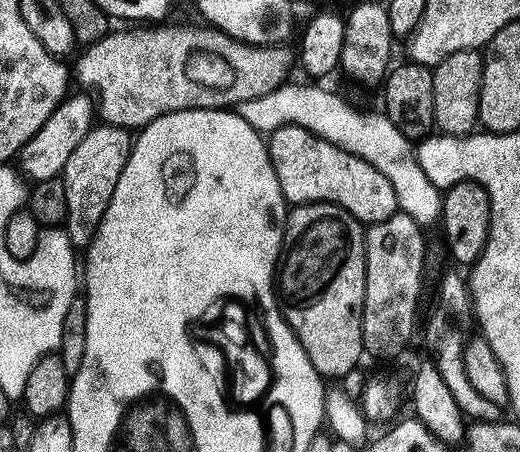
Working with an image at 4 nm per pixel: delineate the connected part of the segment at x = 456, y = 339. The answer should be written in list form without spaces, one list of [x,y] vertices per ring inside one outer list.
[[[452,272],[436,288],[436,301],[432,304],[432,313],[428,316],[428,329],[424,338],[428,342],[430,362],[442,374],[450,394],[454,394],[454,402],[464,412],[469,421],[477,424],[499,424],[502,420],[502,410],[494,406],[494,402],[486,402],[470,378],[466,378],[466,362],[464,361],[464,346],[474,332],[474,309],[472,307],[472,289],[469,281],[464,280],[458,273]]]

